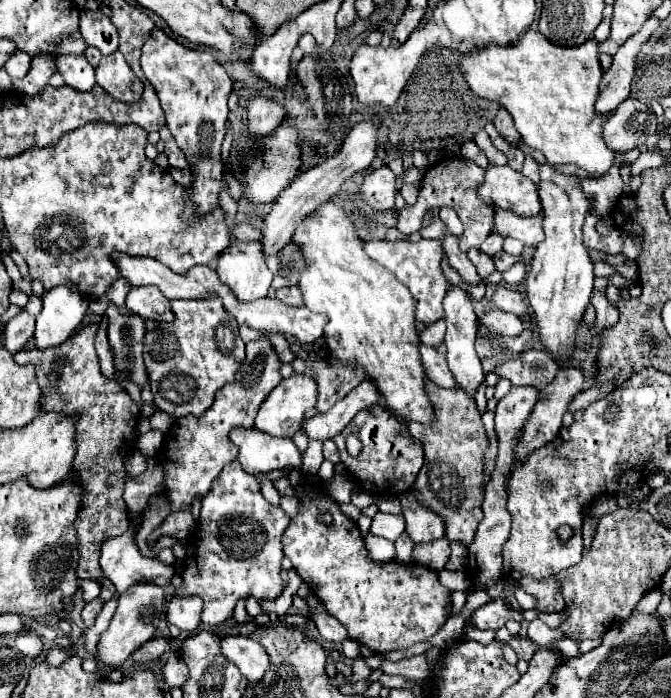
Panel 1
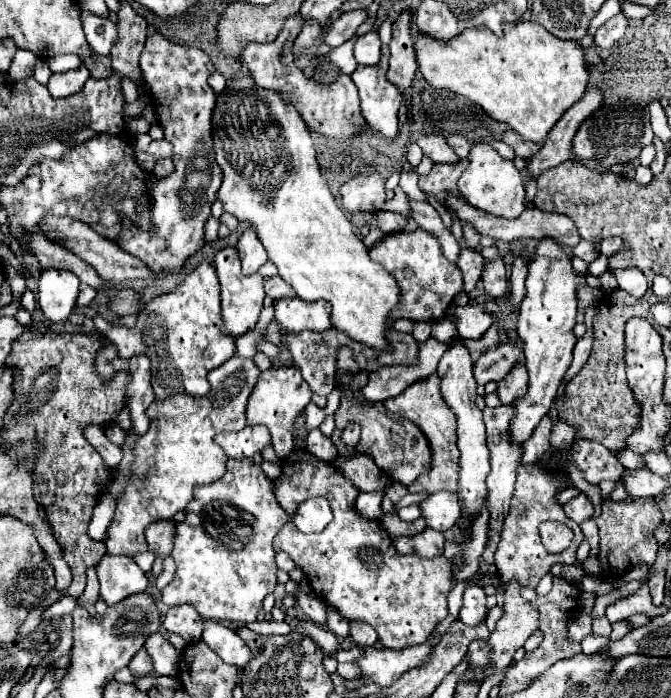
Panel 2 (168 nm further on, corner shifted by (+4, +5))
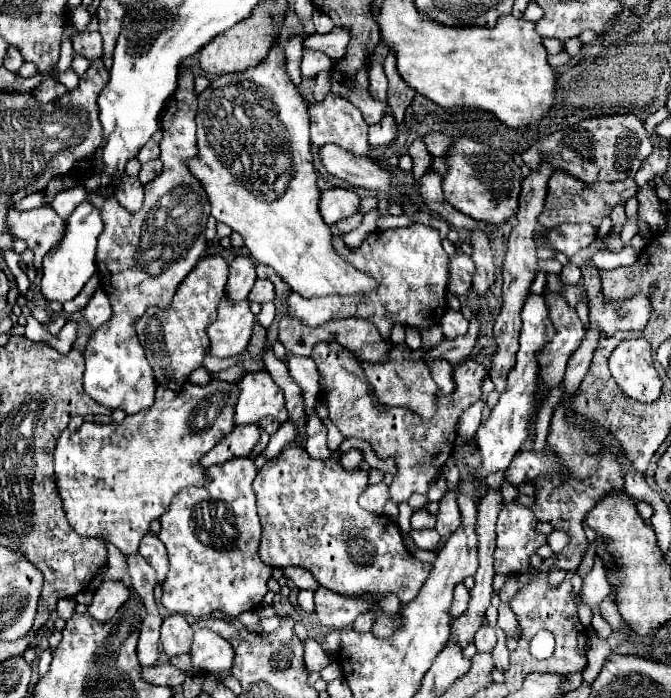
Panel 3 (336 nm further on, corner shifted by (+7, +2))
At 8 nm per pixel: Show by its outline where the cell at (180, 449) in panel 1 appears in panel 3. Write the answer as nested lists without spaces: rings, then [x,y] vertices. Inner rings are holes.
[[[213,380],[205,386],[187,384],[181,392],[157,386],[155,404],[127,416],[119,424],[85,422],[77,432],[63,430],[55,448],[55,478],[71,528],[83,538],[105,538],[125,556],[137,552],[141,538],[149,532],[149,524],[169,510],[171,498],[187,486],[203,486],[207,482],[205,470],[199,466],[199,458],[233,430],[237,398],[237,384],[223,380]]]

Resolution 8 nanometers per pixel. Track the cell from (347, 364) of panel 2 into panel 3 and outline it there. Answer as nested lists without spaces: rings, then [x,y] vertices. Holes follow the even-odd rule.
[[[337,342],[315,344],[311,358],[315,360],[319,370],[321,396],[327,402],[329,418],[333,420],[333,424],[347,438],[357,436],[371,442],[379,458],[389,458],[389,456],[397,458],[397,500],[393,500],[393,504],[399,506],[401,502],[407,502],[413,492],[427,494],[429,480],[439,474],[439,470],[445,466],[453,450],[455,436],[457,436],[455,426],[459,422],[459,416],[481,398],[481,380],[487,376],[487,370],[471,358],[455,366],[453,394],[439,396],[435,416],[429,420],[423,420],[407,408],[375,404],[379,400],[375,398],[371,386],[367,386],[363,368],[357,364],[351,350],[339,346]]]

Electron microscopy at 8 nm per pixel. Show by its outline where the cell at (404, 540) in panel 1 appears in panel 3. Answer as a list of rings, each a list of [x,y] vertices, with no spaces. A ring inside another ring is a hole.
[[[417,510],[411,516],[411,528],[433,528],[437,522],[437,518],[433,514],[429,514],[427,510]]]

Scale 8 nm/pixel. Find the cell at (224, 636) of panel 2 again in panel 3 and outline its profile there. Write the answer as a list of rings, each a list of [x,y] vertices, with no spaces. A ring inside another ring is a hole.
[[[197,628],[191,644],[191,664],[199,674],[223,674],[231,670],[233,646],[207,628]]]

